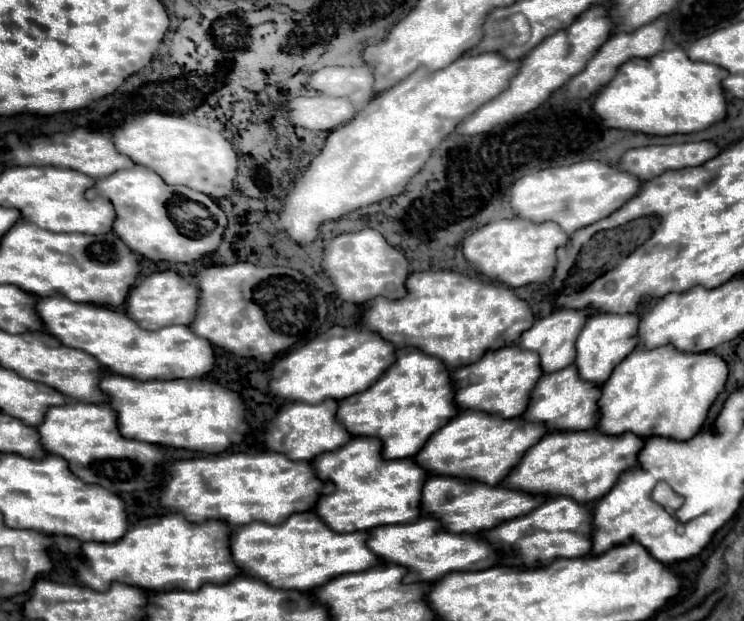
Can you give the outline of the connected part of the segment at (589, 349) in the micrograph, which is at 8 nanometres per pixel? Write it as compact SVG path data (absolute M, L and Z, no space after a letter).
M595 312L589 316L585 328L581 330L577 338L577 360L575 366L579 368L579 374L587 382L603 384L613 368L635 350L637 346L637 318L639 312L629 314L609 314L609 312Z

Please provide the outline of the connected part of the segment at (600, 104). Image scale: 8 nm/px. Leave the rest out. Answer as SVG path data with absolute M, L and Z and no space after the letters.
M671 46L651 58L631 58L625 62L613 82L597 94L593 110L609 128L651 136L699 132L723 120L727 114L721 86L725 74L727 70L721 70L715 64L695 62L679 46Z

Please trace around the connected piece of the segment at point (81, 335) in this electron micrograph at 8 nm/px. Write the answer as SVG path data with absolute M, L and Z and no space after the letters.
M51 296L51 298L39 298L37 302L37 314L41 316L45 330L53 334L55 338L61 340L61 344L69 348L79 348L85 350L87 354L95 356L109 372L137 378L137 380L149 380L149 378L161 378L173 380L173 378L205 378L215 372L217 376L217 364L215 364L215 352L209 340L199 338L193 334L189 326L165 326L159 330L145 330L133 322L125 312L121 310L111 310L105 306L95 306L95 304L77 304L71 302L63 296Z

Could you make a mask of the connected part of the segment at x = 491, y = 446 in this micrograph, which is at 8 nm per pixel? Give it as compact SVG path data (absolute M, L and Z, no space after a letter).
M463 410L447 426L437 430L433 438L429 438L415 460L433 476L459 476L497 486L501 484L501 478L521 462L521 454L525 454L529 446L535 446L545 434L545 424L527 422L523 416L493 418L493 414Z

